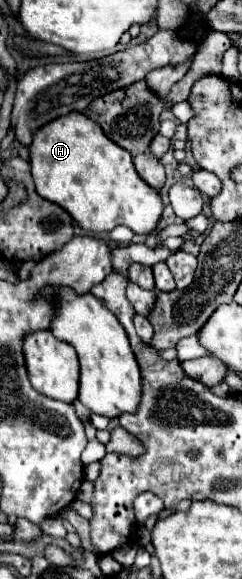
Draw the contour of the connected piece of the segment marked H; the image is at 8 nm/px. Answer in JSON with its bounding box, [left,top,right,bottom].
[28,111,162,235]

